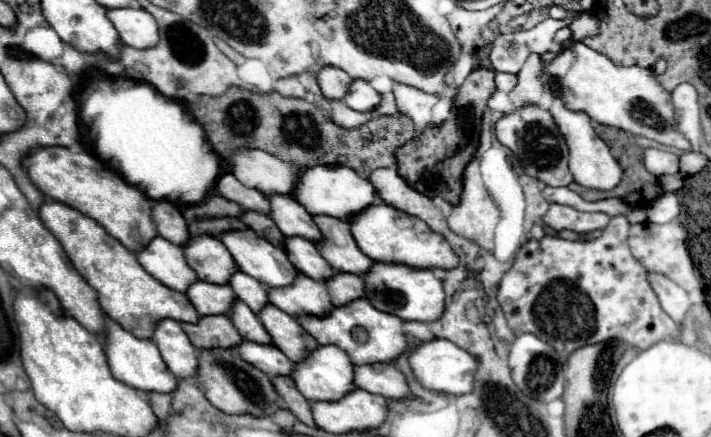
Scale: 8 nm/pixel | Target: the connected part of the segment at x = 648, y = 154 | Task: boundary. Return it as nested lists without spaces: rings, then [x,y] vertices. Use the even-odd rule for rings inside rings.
[[[645,149],[643,163],[645,163],[645,169],[655,177],[663,177],[663,175],[679,171],[679,157],[659,149]]]

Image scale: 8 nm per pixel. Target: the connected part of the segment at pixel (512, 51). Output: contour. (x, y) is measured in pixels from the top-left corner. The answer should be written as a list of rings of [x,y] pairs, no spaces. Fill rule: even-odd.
[[[569,11],[565,19],[545,19],[537,27],[529,31],[515,31],[515,33],[501,33],[493,41],[491,49],[491,65],[495,71],[505,71],[505,73],[519,73],[523,67],[525,59],[529,53],[545,53],[555,47],[553,37],[555,31],[561,27],[569,27],[581,13]]]

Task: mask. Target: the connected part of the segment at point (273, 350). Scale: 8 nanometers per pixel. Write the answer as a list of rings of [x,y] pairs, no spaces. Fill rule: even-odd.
[[[243,341],[233,347],[233,351],[241,357],[247,359],[247,363],[259,367],[267,377],[275,375],[289,375],[293,369],[293,363],[271,343],[255,343],[255,341]]]

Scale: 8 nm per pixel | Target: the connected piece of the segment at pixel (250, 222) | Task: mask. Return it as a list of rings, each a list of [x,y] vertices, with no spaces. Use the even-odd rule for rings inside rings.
[[[243,211],[243,213],[239,215],[239,219],[241,219],[249,229],[253,229],[259,237],[267,239],[267,241],[273,243],[273,245],[281,245],[283,239],[285,239],[285,235],[277,229],[277,225],[271,221],[269,215],[263,215],[263,213],[259,213],[259,211]]]

